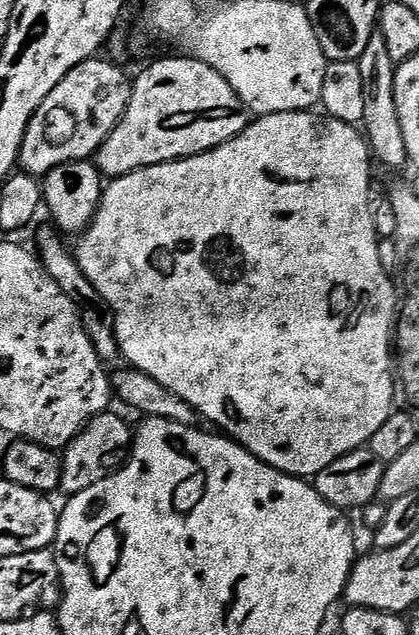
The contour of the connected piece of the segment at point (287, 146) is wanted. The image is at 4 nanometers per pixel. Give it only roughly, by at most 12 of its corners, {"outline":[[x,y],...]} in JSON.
{"outline":[[370,146],[113,177],[125,363],[303,478],[395,411]]}

